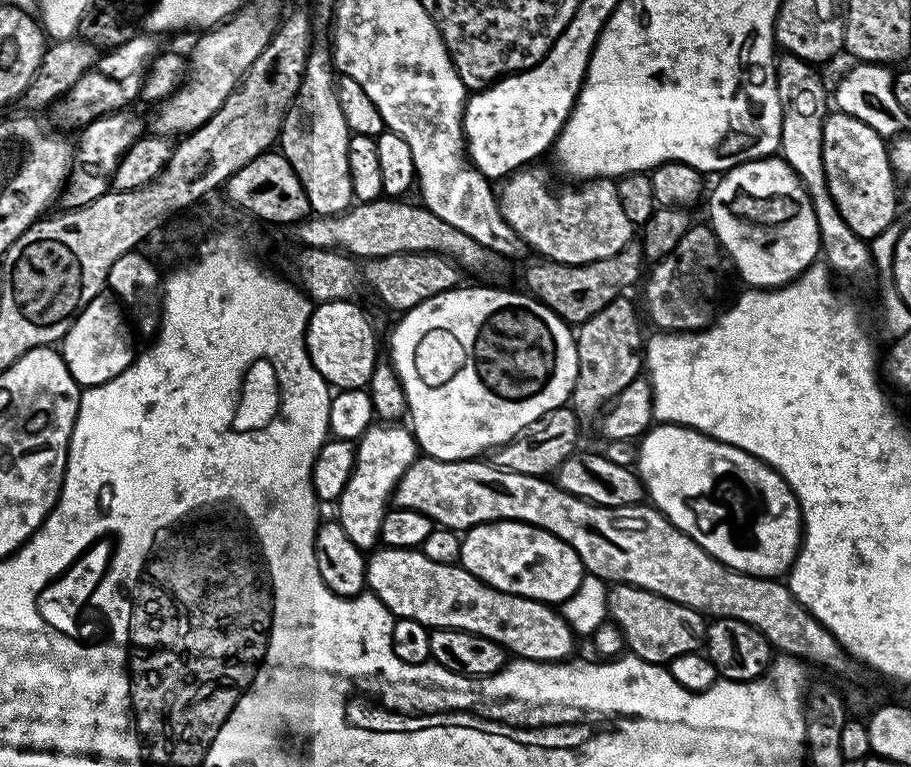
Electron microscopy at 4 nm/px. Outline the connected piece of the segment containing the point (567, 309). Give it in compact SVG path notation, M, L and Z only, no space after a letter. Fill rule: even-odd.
M634 238L626 246L622 246L618 254L610 254L610 258L598 258L585 264L540 262L537 268L529 270L527 287L537 300L557 312L567 324L579 326L594 314L598 314L602 306L621 299L627 293L624 292L627 288L636 283L639 285L645 272L644 246L639 239Z

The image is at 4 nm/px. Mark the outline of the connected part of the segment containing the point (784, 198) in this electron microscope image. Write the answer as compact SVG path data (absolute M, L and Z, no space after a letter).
M765 158L763 160L745 160L743 164L728 169L720 180L707 193L710 227L720 241L721 249L732 259L734 267L740 271L745 285L756 290L771 290L791 284L812 264L817 263L821 255L820 231L814 214L812 197L799 178L795 168L787 159Z

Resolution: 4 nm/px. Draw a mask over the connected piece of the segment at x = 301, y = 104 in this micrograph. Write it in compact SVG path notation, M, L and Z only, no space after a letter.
M313 43L306 58L300 88L288 106L284 123L278 128L279 151L290 162L294 174L298 174L308 207L317 216L339 216L354 203L348 161L350 129L344 108L336 97L335 79L329 45Z

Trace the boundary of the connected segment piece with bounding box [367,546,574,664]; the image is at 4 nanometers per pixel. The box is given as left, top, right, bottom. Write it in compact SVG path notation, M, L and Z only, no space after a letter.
M380 546L367 557L367 562L367 587L370 592L372 588L383 607L392 611L393 617L422 622L430 630L453 628L485 636L521 660L555 664L567 661L573 655L572 627L555 607L541 600L522 598L492 588L459 563L430 562L424 551L415 548Z

